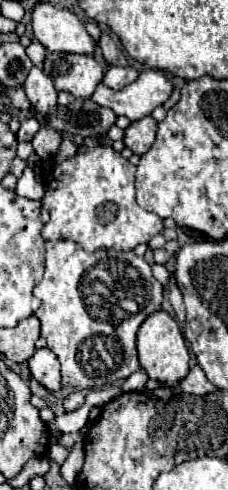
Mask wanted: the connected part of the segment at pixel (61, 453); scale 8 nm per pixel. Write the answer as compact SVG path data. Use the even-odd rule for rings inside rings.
M59 443L51 445L51 449L49 449L49 459L55 461L57 465L63 465L63 461L67 459L67 455L69 455L69 451L63 445L59 445Z

